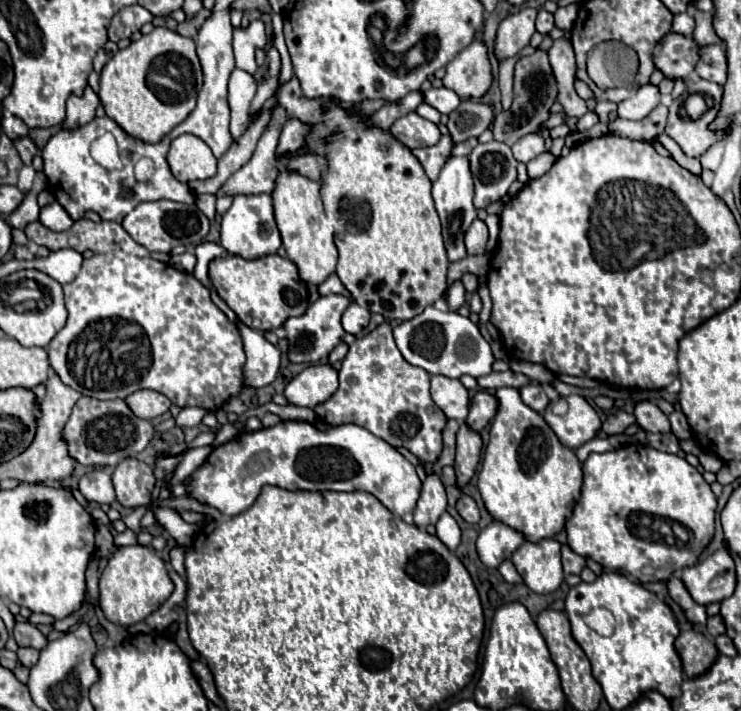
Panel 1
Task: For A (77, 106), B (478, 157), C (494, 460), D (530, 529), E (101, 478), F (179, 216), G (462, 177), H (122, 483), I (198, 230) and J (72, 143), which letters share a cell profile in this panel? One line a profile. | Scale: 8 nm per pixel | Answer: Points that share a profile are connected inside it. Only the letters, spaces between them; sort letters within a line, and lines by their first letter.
A
B
C D
E
F I
G
H
J

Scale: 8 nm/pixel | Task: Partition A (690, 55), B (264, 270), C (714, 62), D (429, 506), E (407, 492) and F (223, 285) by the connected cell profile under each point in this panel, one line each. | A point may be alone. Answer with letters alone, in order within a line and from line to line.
A
B F
C
D
E

